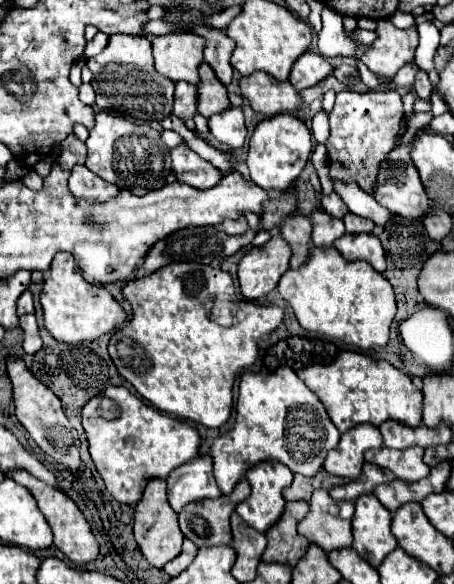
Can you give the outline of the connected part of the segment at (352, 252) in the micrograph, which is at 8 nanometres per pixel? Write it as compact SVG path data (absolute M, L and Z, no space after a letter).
M345 233L343 237L339 237L339 241L335 241L333 247L339 249L339 253L347 261L367 261L379 273L385 273L385 269L387 269L385 251L381 247L381 241L375 235L369 235L369 233L359 233L359 235L351 233L349 235L349 233Z

